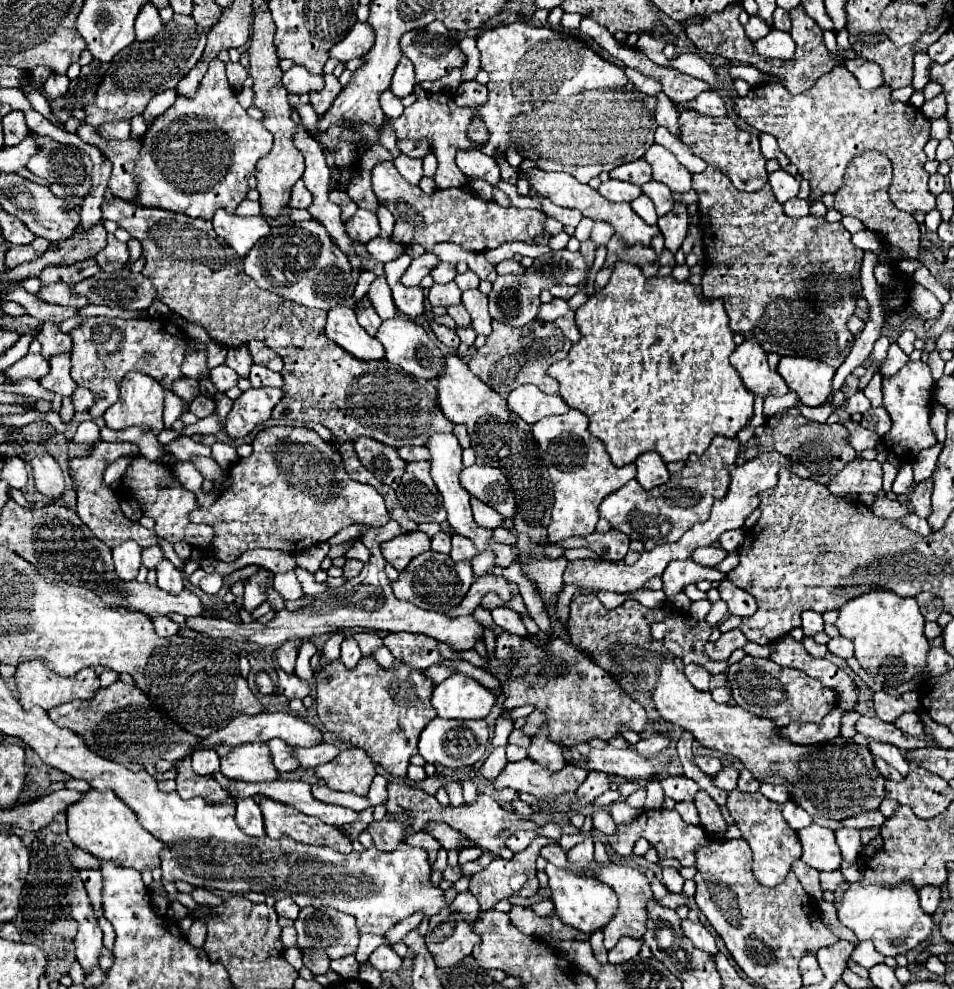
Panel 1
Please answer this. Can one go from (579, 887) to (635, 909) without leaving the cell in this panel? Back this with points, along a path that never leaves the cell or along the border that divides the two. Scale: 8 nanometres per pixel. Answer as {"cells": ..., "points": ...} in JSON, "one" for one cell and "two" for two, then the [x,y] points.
{"cells":"two","points":[[572,869],[572,873],[575,873],[577,876],[599,879],[603,884],[610,886],[617,895],[617,911],[602,930]]}

